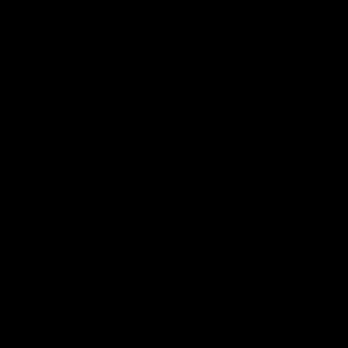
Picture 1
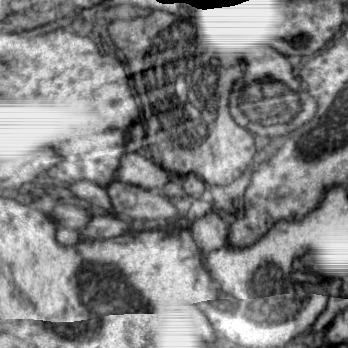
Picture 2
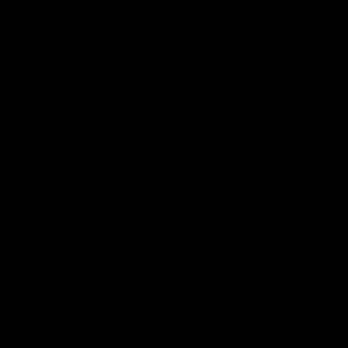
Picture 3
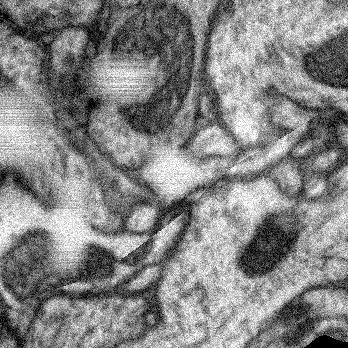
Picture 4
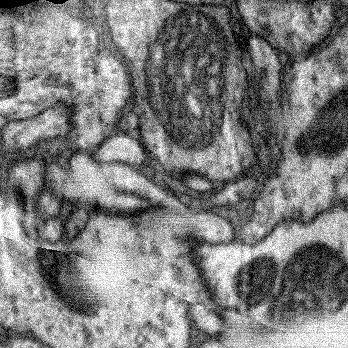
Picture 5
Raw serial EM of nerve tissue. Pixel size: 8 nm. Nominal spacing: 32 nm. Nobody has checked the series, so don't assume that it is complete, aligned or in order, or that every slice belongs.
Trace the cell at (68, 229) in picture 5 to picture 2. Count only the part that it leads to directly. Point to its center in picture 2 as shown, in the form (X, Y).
(108, 226)

